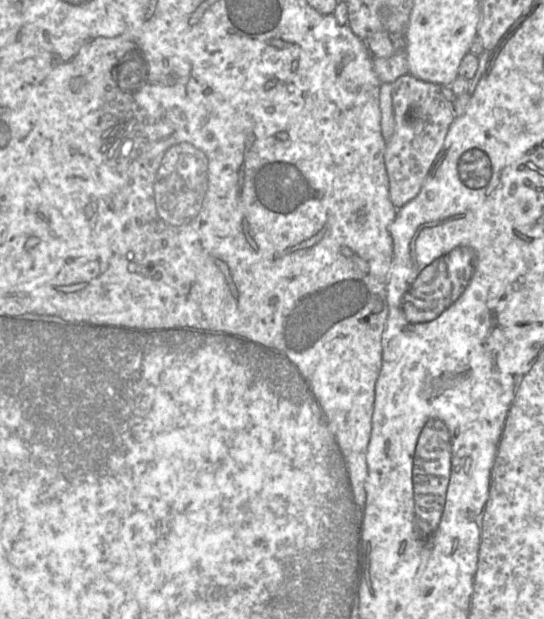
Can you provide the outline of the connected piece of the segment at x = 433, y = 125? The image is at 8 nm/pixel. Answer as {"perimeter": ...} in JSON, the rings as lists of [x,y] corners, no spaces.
{"perimeter":[[[411,74],[403,75],[392,83],[395,126],[392,136],[386,141],[384,161],[389,179],[390,200],[397,209],[400,209],[418,195],[441,152],[448,130],[456,118],[454,115],[455,97],[449,86],[425,82]]]}

